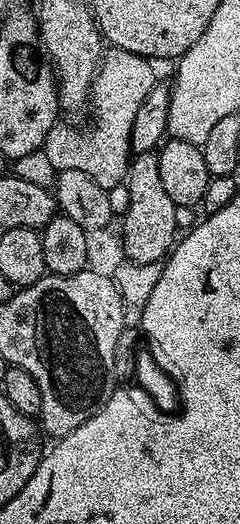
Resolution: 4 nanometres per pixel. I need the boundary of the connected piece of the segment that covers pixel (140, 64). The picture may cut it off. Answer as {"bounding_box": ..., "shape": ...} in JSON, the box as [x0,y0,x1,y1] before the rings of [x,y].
{"bounding_box":[44,47,156,189],"shape":[[[110,47],[103,54],[94,75],[94,83],[90,86],[89,106],[94,107],[94,124],[90,131],[81,131],[78,127],[54,126],[44,144],[47,161],[58,167],[59,172],[80,171],[101,187],[109,189],[119,186],[130,169],[132,121],[136,121],[140,104],[144,97],[148,97],[148,93],[152,93],[156,82],[154,67],[155,64],[143,55]]]}

